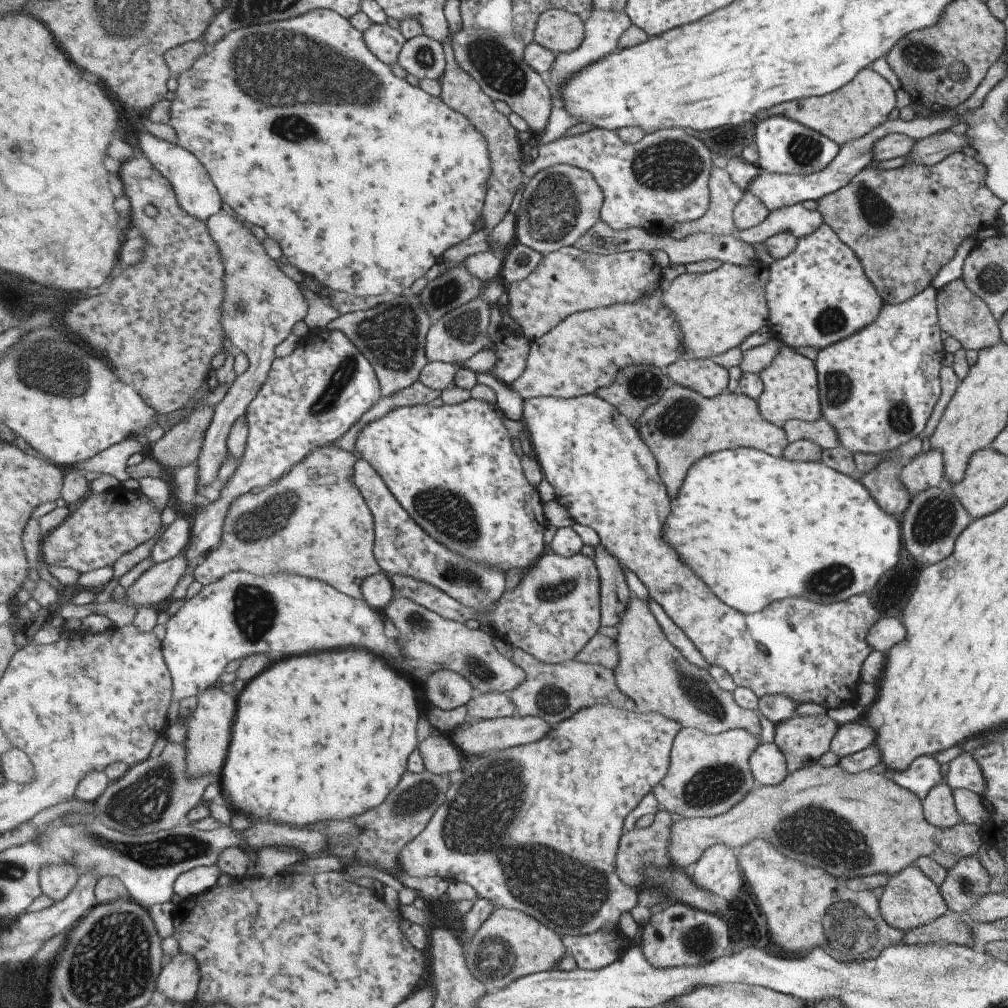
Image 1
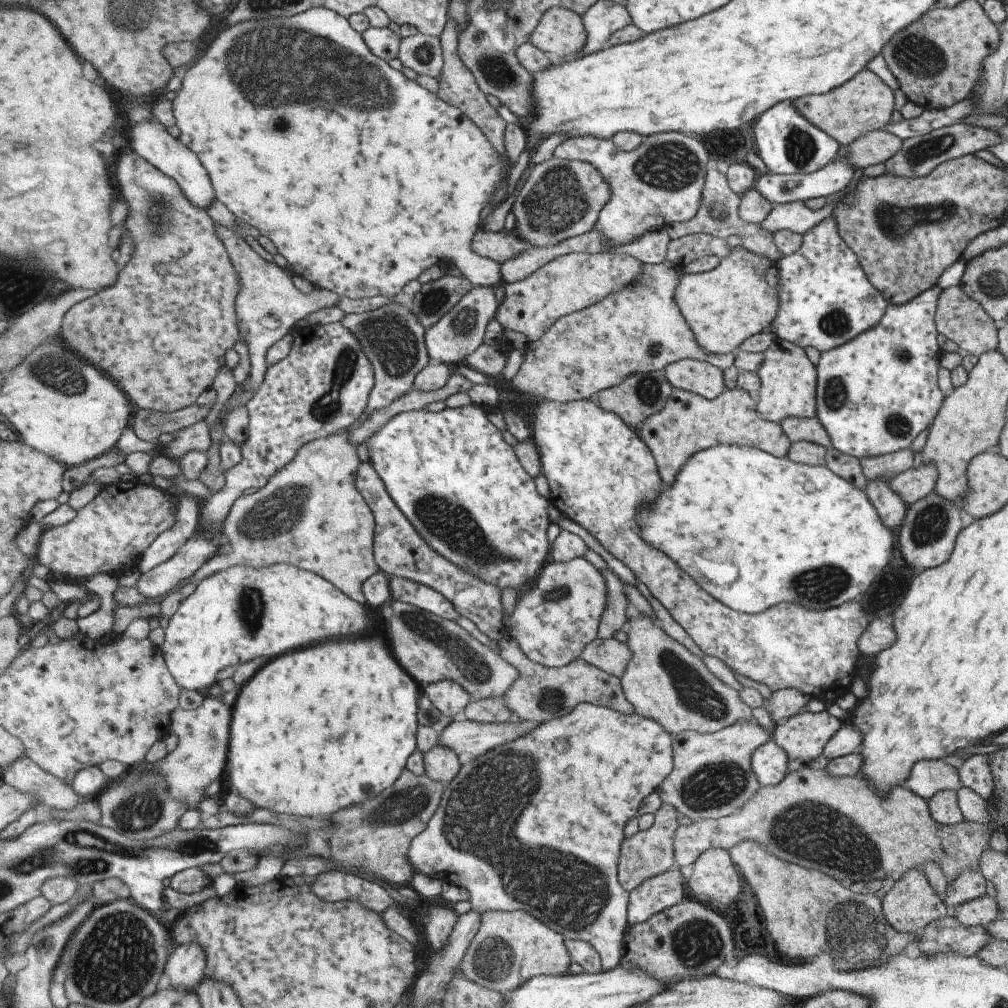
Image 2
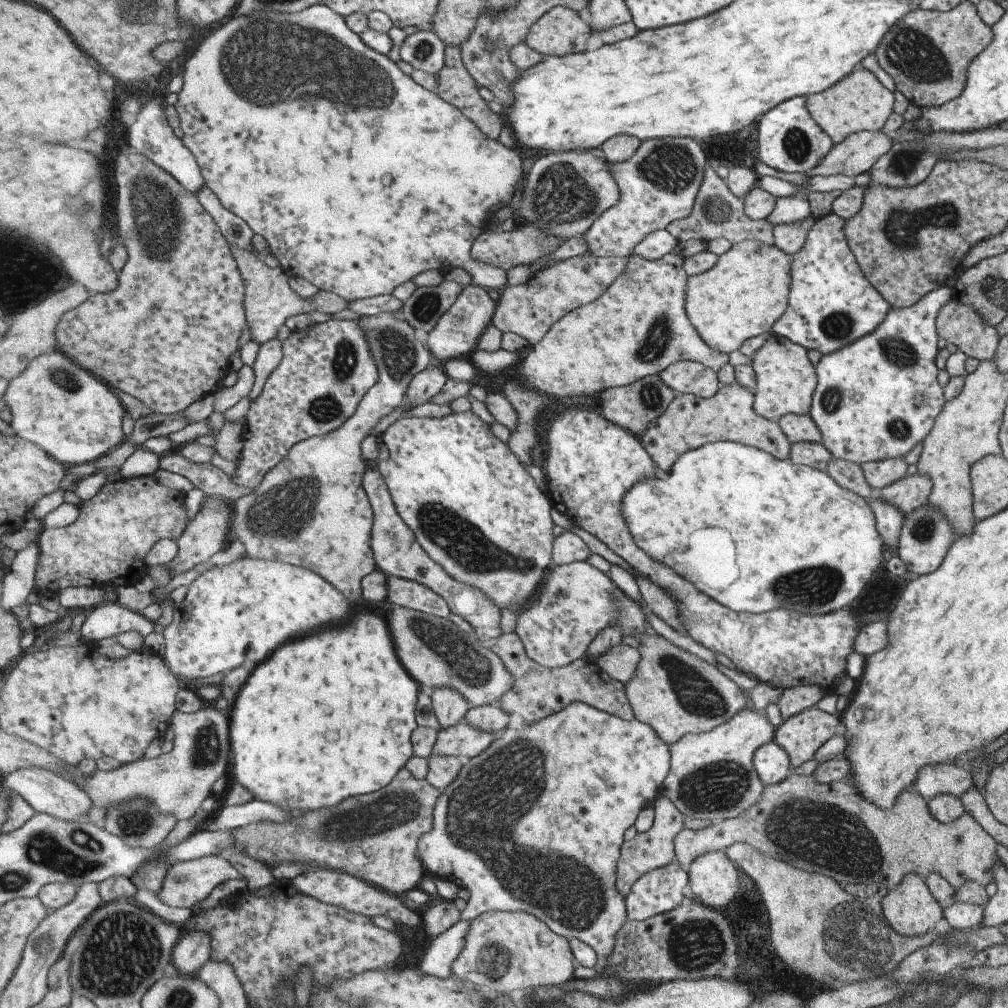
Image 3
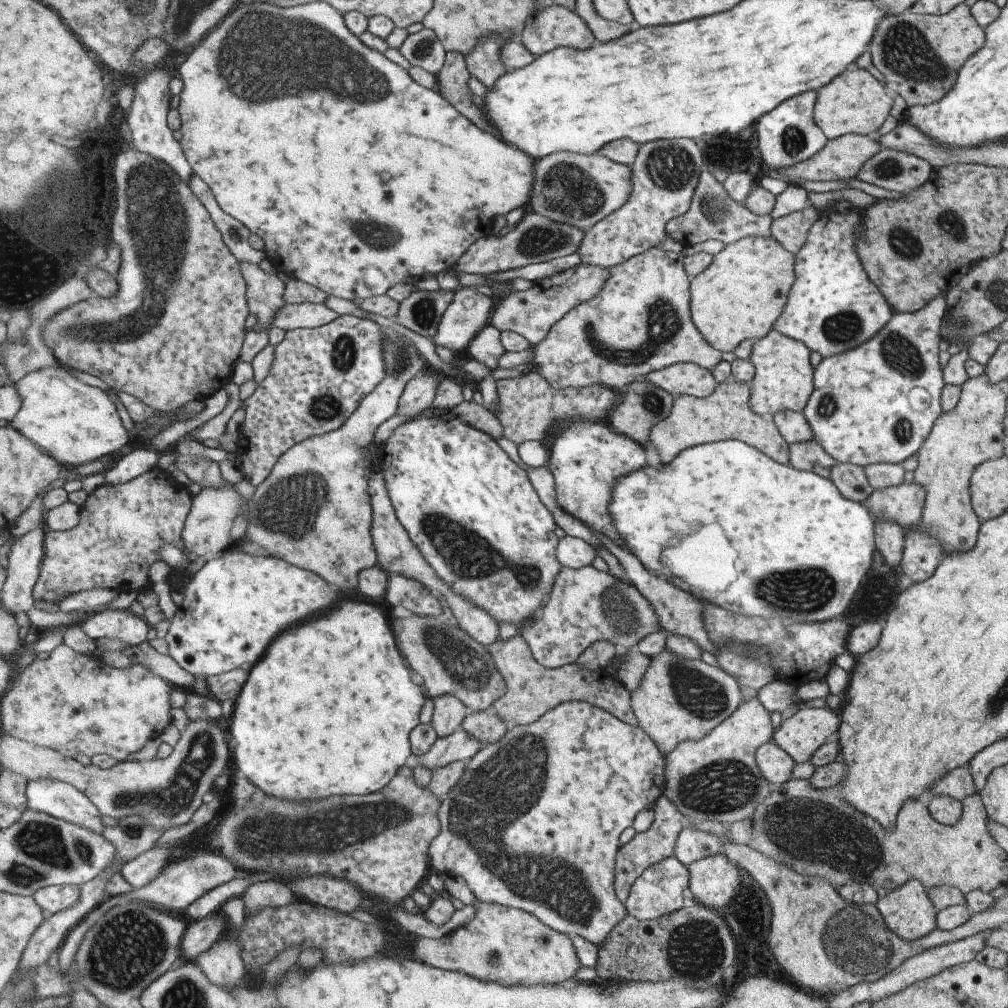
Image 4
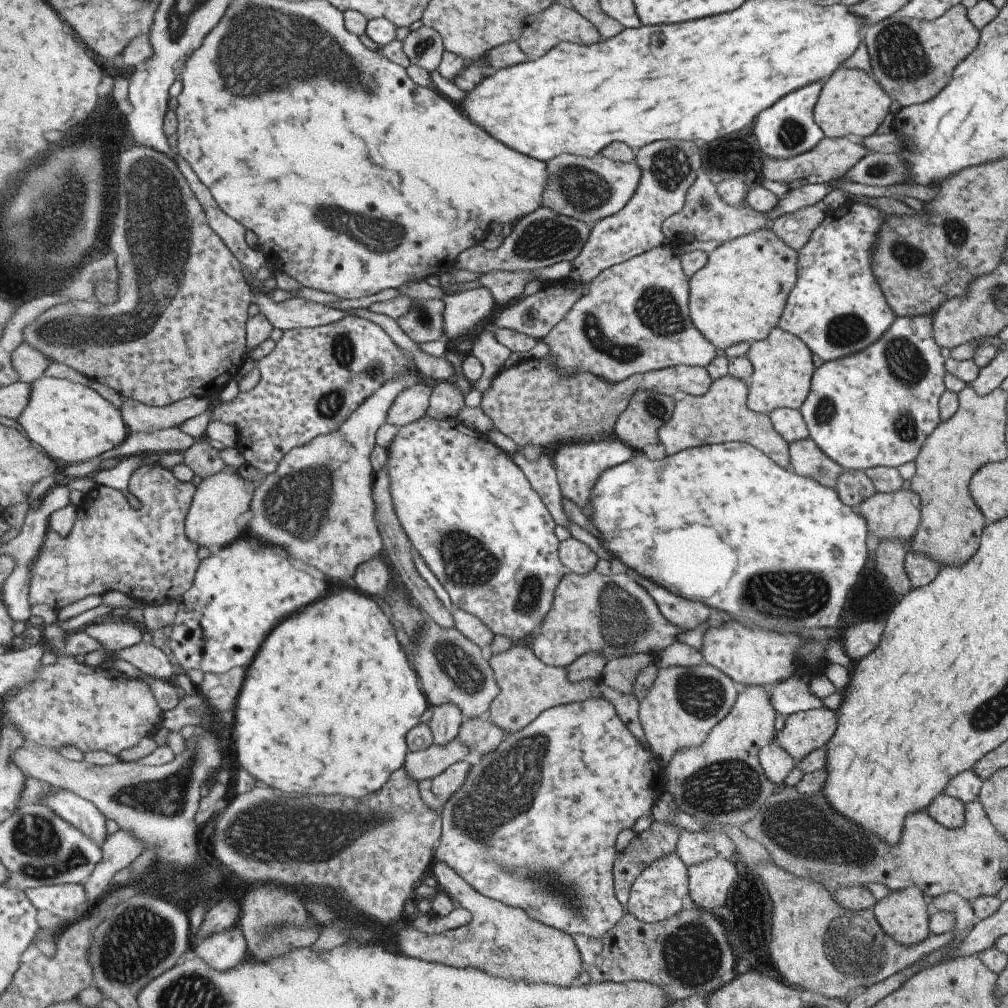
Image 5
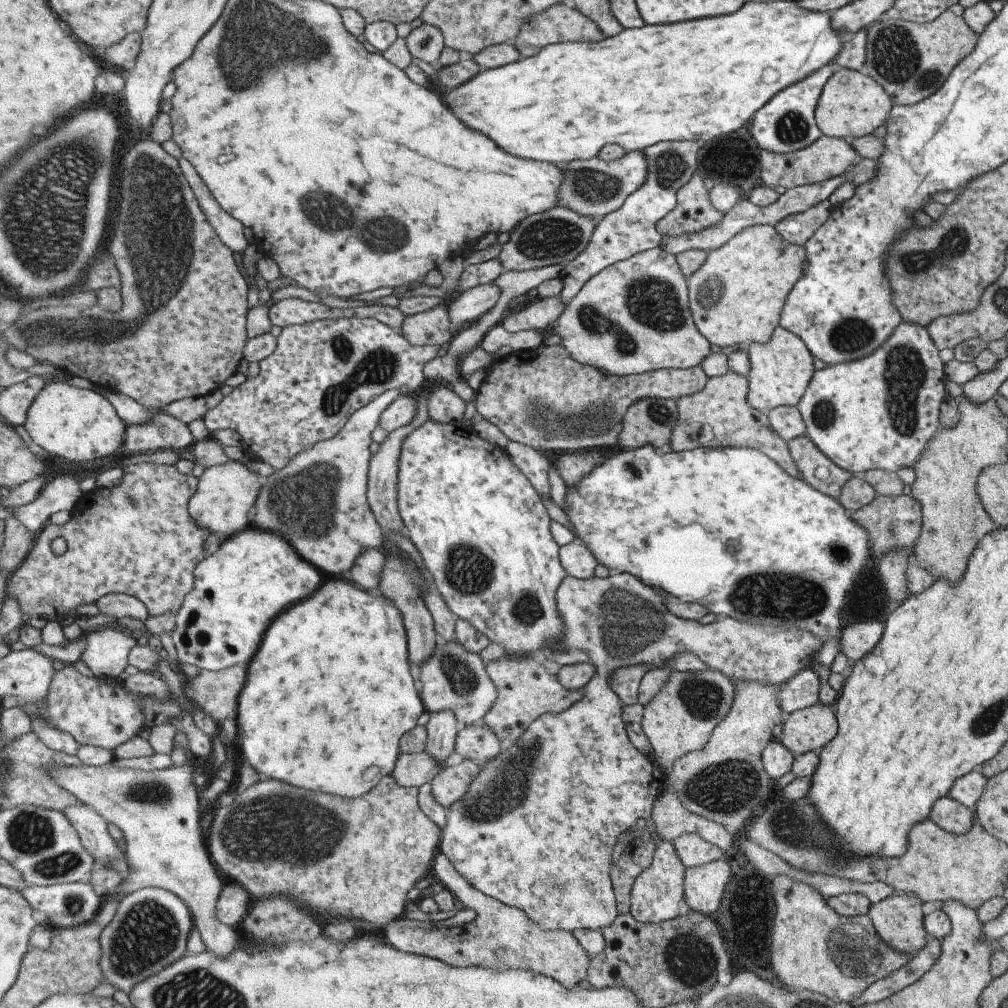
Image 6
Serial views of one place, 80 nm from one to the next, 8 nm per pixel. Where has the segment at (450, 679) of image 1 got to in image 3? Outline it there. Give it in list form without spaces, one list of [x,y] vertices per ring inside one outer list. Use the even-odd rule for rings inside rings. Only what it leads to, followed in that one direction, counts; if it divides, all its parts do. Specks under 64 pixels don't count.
[[[447,687],[432,690],[429,695],[441,729],[450,729],[463,722],[472,708],[460,692]]]

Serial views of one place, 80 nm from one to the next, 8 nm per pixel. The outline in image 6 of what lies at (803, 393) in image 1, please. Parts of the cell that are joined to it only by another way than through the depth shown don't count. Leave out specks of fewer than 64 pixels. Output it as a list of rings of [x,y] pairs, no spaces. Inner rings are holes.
[[[777,326],[768,341],[748,343],[745,351],[750,364],[747,374],[748,404],[762,413],[778,406],[795,407],[814,373],[812,354],[805,343],[792,332]]]

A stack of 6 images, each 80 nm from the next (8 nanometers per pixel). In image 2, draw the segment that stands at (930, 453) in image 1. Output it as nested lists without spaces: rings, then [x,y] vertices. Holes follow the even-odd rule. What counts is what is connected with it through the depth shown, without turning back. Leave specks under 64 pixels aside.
[[[921,463],[917,468],[911,467],[908,471],[895,475],[888,485],[904,504],[909,506],[932,492],[936,478],[936,468],[932,464]]]

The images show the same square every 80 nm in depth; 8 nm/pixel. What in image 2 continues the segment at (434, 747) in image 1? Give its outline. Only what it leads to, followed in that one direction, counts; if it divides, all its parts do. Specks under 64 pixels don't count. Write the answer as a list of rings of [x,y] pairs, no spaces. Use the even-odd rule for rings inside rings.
[[[438,745],[425,754],[426,772],[431,780],[447,786],[460,774],[459,758],[457,753],[443,745]]]

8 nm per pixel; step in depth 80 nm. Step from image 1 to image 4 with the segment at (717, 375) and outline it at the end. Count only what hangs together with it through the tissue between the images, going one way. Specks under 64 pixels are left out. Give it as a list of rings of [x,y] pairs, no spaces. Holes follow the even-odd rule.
[[[695,363],[671,365],[652,372],[644,379],[674,396],[695,395],[703,398],[711,395],[717,387],[712,373]]]

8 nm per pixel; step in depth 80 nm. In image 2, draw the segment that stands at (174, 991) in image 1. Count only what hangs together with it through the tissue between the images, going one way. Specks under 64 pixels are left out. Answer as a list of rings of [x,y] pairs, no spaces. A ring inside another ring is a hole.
[[[199,943],[180,944],[171,952],[165,964],[165,975],[169,978],[169,987],[183,987],[195,990],[207,968],[207,954]]]

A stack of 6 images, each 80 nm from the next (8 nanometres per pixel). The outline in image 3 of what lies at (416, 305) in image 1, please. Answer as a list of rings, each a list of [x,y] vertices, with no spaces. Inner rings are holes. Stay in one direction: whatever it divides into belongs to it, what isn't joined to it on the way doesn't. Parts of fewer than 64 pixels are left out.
[[[397,312],[383,313],[372,317],[362,316],[359,321],[365,329],[374,357],[380,368],[380,382],[364,396],[356,414],[353,415],[340,429],[323,436],[308,438],[297,443],[289,451],[281,464],[268,472],[264,482],[249,495],[234,501],[235,512],[231,530],[237,536],[237,557],[244,555],[252,559],[283,560],[295,566],[305,566],[329,580],[337,586],[349,600],[357,602],[362,592],[362,580],[375,570],[378,565],[376,554],[372,547],[372,528],[375,522],[372,502],[364,489],[364,476],[370,462],[363,459],[361,442],[373,435],[376,426],[393,411],[401,407],[405,400],[409,385],[416,374],[423,372],[432,363],[432,354],[427,345],[417,340],[415,329]]]

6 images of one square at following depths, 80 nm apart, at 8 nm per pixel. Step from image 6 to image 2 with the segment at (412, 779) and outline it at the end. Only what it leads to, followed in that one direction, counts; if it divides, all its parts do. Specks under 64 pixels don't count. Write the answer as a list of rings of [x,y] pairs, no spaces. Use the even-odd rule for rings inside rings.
[[[458,717],[442,730],[439,745],[453,749],[457,754],[469,752],[480,757],[530,730],[525,724],[485,724]]]

